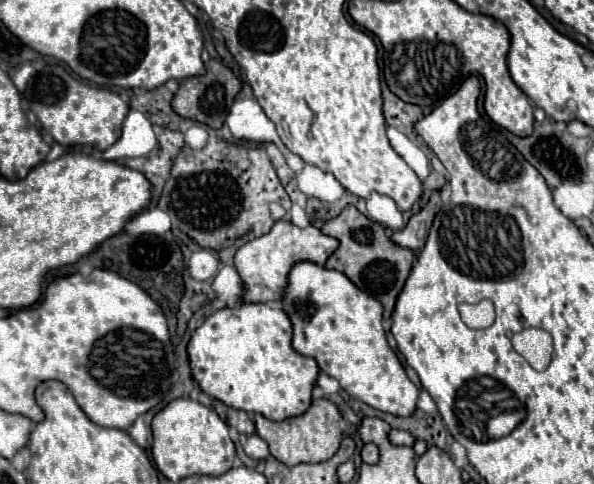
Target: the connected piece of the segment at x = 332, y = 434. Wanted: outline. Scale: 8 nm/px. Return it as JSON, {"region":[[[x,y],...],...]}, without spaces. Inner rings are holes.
{"region":[[[314,398],[310,408],[296,416],[288,418],[286,422],[272,422],[260,414],[254,414],[254,424],[258,436],[268,444],[270,454],[278,458],[286,466],[294,466],[300,462],[322,462],[326,458],[332,458],[340,446],[342,440],[342,428],[340,428],[340,412],[334,402],[326,398]]]}

